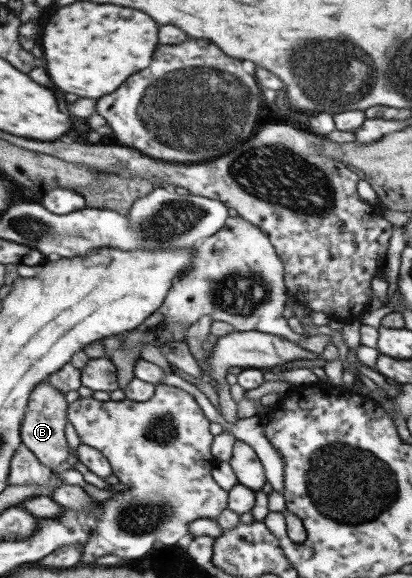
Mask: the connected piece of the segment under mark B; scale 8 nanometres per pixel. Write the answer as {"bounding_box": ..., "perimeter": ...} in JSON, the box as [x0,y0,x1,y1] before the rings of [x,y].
{"bounding_box":[19,379,69,471],"perimeter":[[[47,379],[37,383],[29,393],[27,404],[20,422],[19,434],[21,445],[33,453],[33,456],[52,471],[59,469],[59,464],[69,456],[66,444],[65,426],[66,406],[64,394],[51,386]]]}

